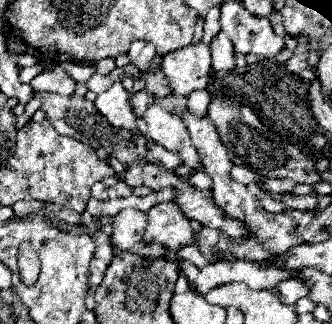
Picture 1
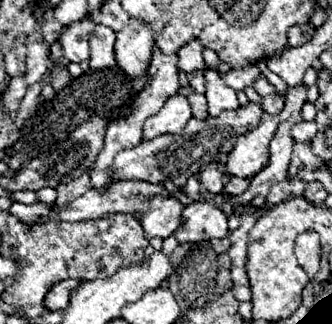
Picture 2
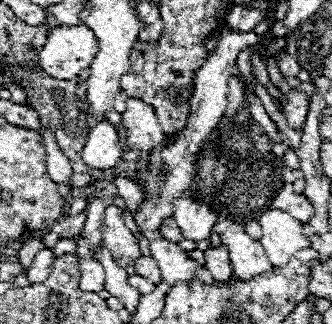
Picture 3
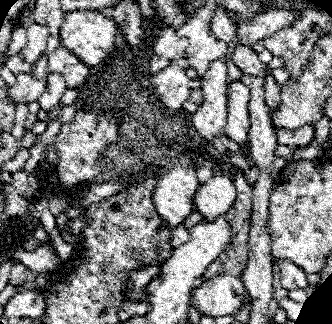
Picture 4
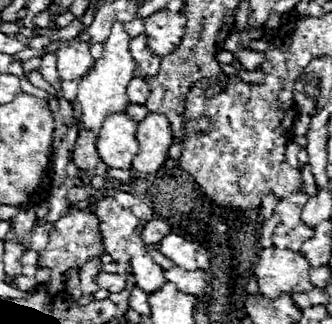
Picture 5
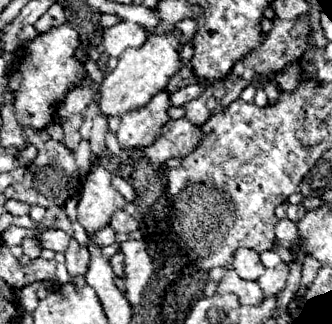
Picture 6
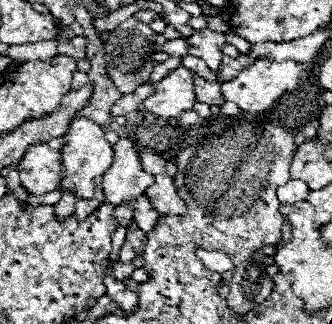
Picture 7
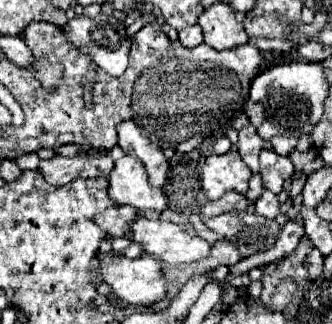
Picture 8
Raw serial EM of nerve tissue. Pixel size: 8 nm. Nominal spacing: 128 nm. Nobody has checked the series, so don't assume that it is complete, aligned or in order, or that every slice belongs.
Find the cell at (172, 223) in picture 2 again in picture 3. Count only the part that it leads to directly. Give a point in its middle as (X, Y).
(143, 134)

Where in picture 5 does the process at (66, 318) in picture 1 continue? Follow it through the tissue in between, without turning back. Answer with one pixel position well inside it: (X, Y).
(19, 134)

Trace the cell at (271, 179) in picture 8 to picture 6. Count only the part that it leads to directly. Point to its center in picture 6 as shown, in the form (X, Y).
(77, 258)

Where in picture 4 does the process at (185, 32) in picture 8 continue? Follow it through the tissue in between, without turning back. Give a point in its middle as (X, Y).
(49, 100)

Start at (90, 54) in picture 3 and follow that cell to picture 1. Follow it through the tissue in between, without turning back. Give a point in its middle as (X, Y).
(193, 316)

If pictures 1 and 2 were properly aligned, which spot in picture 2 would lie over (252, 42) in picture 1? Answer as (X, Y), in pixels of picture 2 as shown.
(71, 49)

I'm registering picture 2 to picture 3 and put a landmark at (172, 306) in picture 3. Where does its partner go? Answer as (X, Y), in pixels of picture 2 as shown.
(260, 53)

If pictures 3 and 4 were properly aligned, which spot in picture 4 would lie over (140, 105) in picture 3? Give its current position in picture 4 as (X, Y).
(167, 225)

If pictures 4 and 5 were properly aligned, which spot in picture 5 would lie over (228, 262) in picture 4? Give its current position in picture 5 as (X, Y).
(76, 85)

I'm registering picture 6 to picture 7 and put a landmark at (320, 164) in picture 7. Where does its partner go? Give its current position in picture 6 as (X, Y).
(234, 301)

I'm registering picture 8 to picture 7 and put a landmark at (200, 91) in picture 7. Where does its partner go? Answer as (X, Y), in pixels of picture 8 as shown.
(245, 157)

